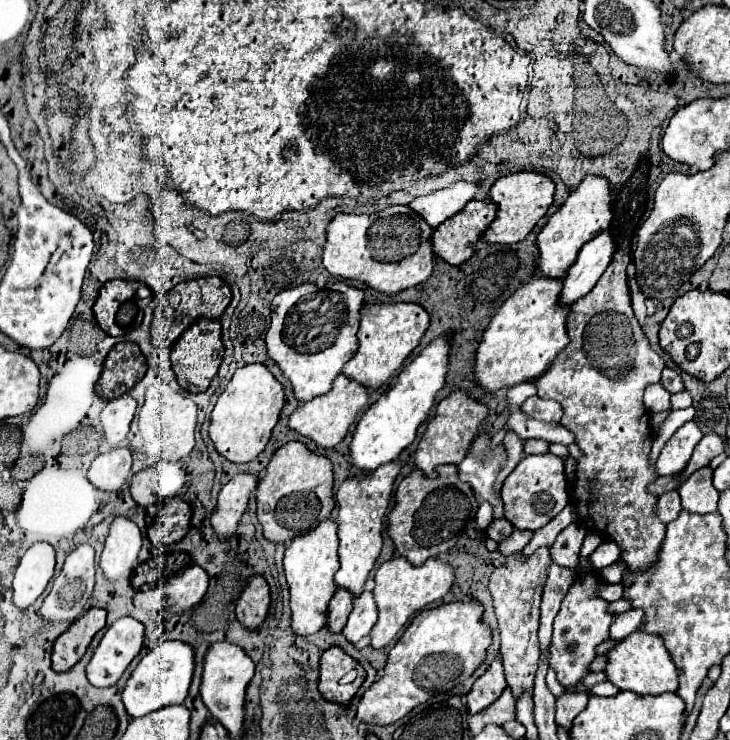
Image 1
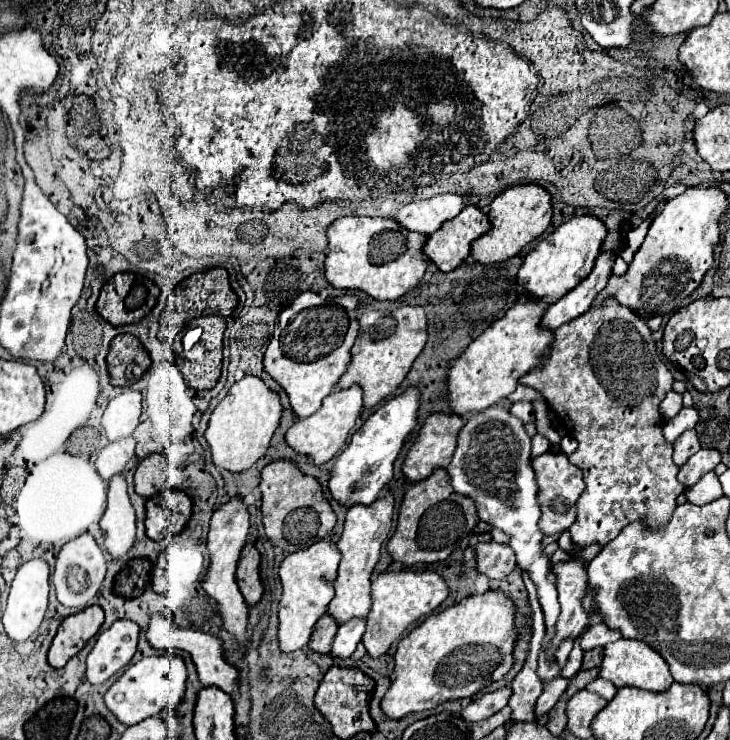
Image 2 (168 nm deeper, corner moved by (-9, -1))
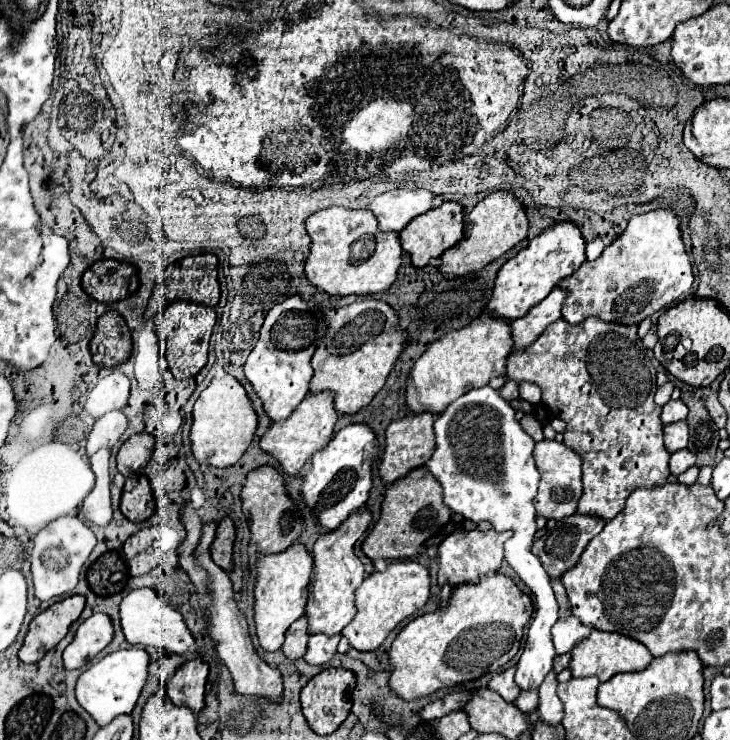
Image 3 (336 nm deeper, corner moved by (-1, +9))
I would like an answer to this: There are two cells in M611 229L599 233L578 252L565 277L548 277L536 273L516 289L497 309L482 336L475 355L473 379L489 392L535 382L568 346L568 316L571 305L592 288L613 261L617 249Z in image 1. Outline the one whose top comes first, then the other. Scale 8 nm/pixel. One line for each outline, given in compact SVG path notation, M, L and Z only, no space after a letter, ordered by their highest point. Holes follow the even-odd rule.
M610 228L585 243L565 275L560 294L560 302L563 305L572 305L592 291L602 273L613 261L617 244Z
M536 273L497 309L486 327L475 355L473 379L484 390L494 392L498 389L512 388L520 383L535 382L568 346L567 322L571 305L563 305L560 302L564 279L565 277L553 278Z

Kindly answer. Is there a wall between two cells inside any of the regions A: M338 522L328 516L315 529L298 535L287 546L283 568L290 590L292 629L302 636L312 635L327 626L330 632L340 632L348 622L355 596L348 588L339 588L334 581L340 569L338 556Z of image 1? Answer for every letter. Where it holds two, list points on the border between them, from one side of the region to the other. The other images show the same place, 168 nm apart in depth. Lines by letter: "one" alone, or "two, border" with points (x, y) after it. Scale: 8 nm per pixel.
A: two, border (339, 588), (329, 600), (326, 609), (326, 625)

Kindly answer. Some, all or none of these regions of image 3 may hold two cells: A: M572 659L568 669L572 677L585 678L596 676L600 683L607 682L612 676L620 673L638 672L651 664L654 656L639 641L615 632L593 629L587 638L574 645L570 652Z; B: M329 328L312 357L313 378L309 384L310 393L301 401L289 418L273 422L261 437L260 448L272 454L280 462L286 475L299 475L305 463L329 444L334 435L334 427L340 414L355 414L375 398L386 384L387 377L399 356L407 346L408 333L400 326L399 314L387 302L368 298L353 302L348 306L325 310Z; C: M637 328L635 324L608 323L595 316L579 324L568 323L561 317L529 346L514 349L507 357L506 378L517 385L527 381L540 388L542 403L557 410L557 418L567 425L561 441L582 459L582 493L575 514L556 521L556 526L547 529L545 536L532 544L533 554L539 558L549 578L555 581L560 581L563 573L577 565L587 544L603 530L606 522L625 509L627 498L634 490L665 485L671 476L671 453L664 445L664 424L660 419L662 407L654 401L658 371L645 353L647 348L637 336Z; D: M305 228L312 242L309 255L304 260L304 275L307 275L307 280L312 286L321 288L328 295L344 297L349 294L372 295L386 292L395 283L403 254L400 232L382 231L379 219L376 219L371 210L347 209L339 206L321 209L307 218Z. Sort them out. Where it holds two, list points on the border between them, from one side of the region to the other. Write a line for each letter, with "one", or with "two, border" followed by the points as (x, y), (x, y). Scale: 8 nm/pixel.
A: one
B: two, border (310, 393), (321, 390), (331, 391), (334, 394), (334, 407), (340, 413)
C: two, border (575, 514), (597, 516), (605, 522)
D: one

